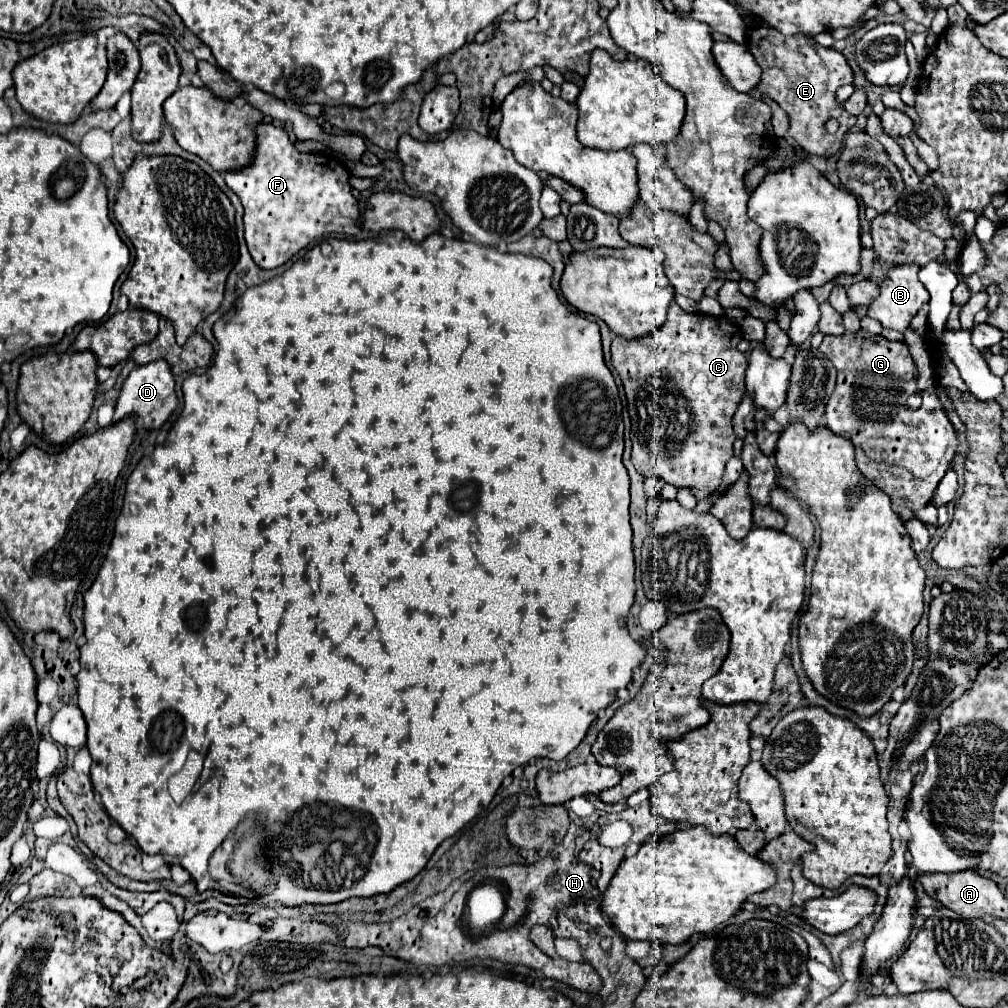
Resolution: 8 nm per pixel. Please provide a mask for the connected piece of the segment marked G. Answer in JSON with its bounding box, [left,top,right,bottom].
[820,329,958,511]

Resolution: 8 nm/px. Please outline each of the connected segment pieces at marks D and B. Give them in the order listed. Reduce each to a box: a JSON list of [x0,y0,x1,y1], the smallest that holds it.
[[114,359,178,429],[868,263,930,331]]

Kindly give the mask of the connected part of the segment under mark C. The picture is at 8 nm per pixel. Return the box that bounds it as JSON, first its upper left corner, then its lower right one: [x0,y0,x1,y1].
[612,303,748,499]

